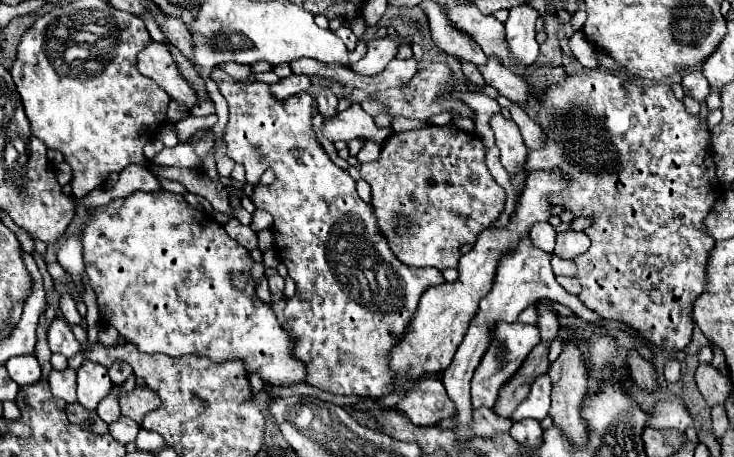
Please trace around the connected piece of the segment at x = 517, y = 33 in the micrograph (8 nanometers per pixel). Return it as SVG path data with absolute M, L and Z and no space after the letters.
M517 5L509 9L509 19L505 23L507 43L511 49L511 57L517 63L517 69L527 69L537 61L539 43L535 41L535 21L539 11L527 5Z

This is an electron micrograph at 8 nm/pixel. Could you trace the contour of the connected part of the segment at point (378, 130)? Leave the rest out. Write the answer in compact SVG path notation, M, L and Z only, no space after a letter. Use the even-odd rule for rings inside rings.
M351 105L349 109L337 113L335 119L329 119L321 125L323 137L329 141L351 141L351 139L365 139L377 145L383 145L387 137L393 133L391 127L377 127L373 117L367 115L361 105Z

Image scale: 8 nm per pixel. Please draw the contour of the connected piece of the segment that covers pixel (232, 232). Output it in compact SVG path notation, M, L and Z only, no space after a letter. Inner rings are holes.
M229 219L229 223L225 225L225 231L231 239L235 239L247 251L257 249L257 233L249 225L241 225L237 219Z

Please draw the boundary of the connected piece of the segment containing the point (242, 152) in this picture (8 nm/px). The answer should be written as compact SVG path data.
M219 83L219 91L229 103L229 121L225 127L227 155L245 167L249 183L259 183L265 169L275 173L271 185L255 185L251 201L257 209L265 209L273 215L277 255L297 285L295 297L287 299L285 319L297 341L295 355L307 365L309 385L335 395L375 399L391 393L387 353L391 353L391 345L403 337L403 329L407 329L407 321L411 321L421 293L443 283L443 273L437 269L411 269L391 253L377 227L371 205L357 195L355 181L317 145L311 123L313 97L307 91L287 97L285 101L273 97L267 83Z

